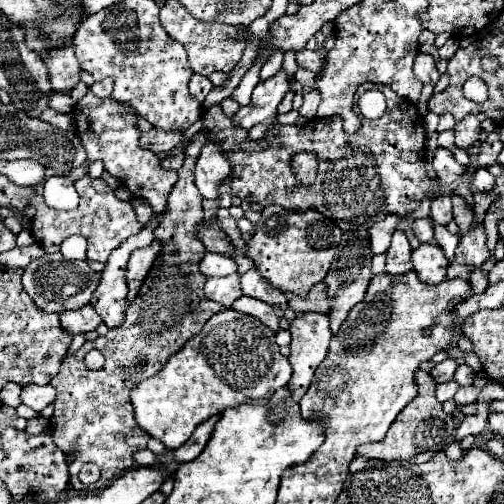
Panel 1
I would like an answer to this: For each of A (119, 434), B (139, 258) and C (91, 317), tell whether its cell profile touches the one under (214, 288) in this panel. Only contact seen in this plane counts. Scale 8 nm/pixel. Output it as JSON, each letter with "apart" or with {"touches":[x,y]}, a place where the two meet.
{"A":{"touches":[209,298]},"B":"apart","C":"apart"}

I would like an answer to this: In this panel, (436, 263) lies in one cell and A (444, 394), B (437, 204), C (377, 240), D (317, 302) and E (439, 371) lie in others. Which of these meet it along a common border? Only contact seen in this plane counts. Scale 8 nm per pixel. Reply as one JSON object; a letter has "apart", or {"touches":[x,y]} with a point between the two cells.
{"A":"apart","B":"apart","C":"apart","D":"apart","E":"apart"}

